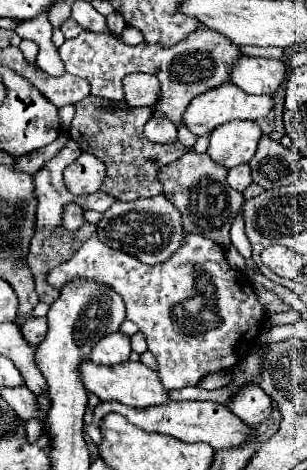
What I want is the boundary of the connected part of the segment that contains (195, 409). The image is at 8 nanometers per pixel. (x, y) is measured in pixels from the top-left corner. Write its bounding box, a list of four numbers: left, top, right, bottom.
[93,401,253,449]

